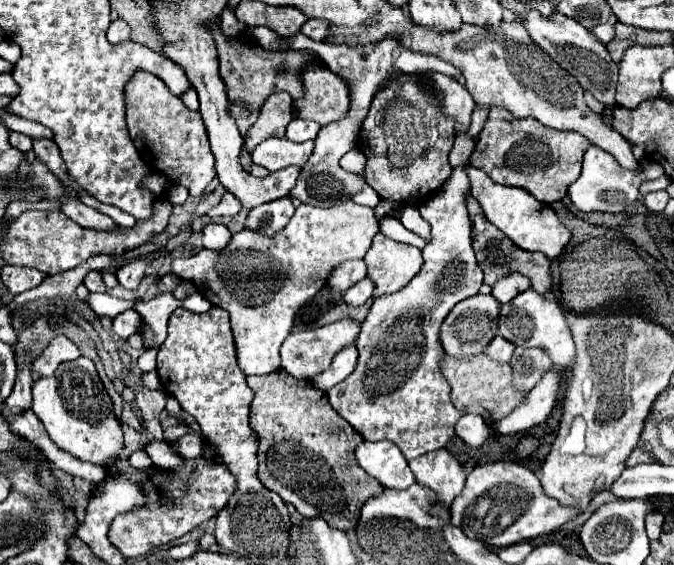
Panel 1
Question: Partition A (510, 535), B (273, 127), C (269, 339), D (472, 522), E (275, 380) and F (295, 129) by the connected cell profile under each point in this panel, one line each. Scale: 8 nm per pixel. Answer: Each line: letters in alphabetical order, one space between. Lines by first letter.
A D
B
C
E
F

